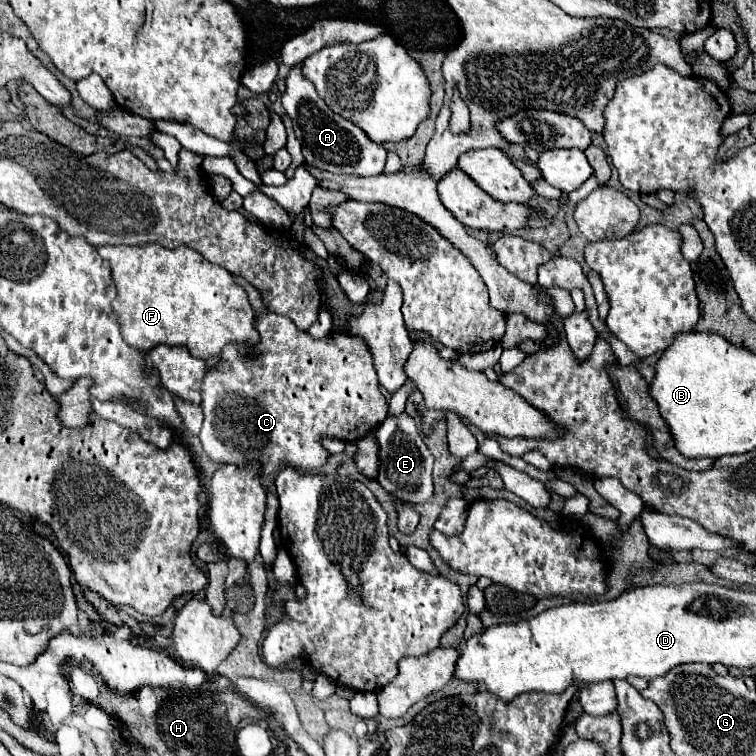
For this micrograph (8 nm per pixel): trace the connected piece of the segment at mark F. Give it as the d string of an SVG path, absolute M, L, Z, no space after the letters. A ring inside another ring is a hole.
M159 244L145 246L101 246L99 254L111 262L113 282L117 286L117 302L113 304L123 326L123 338L137 350L149 352L159 344L167 346L185 346L189 352L201 360L221 356L221 350L227 344L245 344L247 354L253 352L259 336L255 330L255 314L247 300L247 292L233 280L233 276L205 260L199 252L191 248L165 250Z

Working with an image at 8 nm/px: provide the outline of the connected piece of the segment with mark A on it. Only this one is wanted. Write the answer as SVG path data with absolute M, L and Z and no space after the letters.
M299 66L291 68L291 74L287 76L287 90L281 96L281 104L293 122L295 136L301 142L303 158L309 164L333 174L377 176L383 172L387 150L381 144L371 142L361 128L329 110L315 92L315 86L301 74Z

